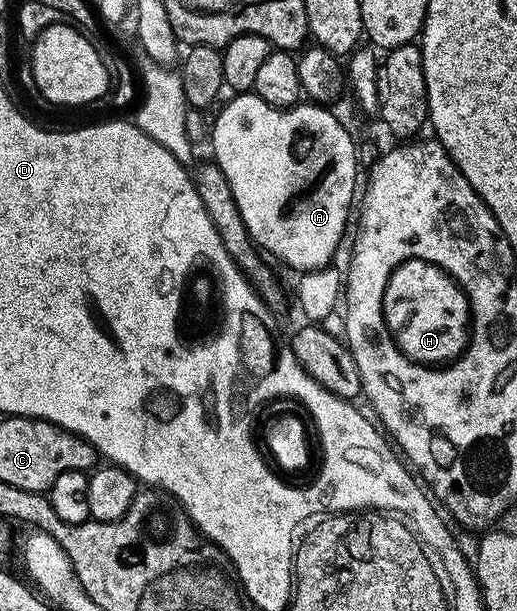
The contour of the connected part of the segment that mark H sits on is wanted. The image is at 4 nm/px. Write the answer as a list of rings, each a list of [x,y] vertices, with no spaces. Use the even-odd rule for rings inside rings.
[[[402,257],[402,261],[390,265],[386,285],[382,285],[382,301],[378,301],[378,321],[386,329],[378,337],[386,337],[406,365],[426,369],[426,373],[450,373],[450,368],[458,369],[470,353],[463,348],[456,356],[454,341],[465,343],[478,333],[478,317],[474,317],[470,289],[442,261],[430,261],[430,257]]]

